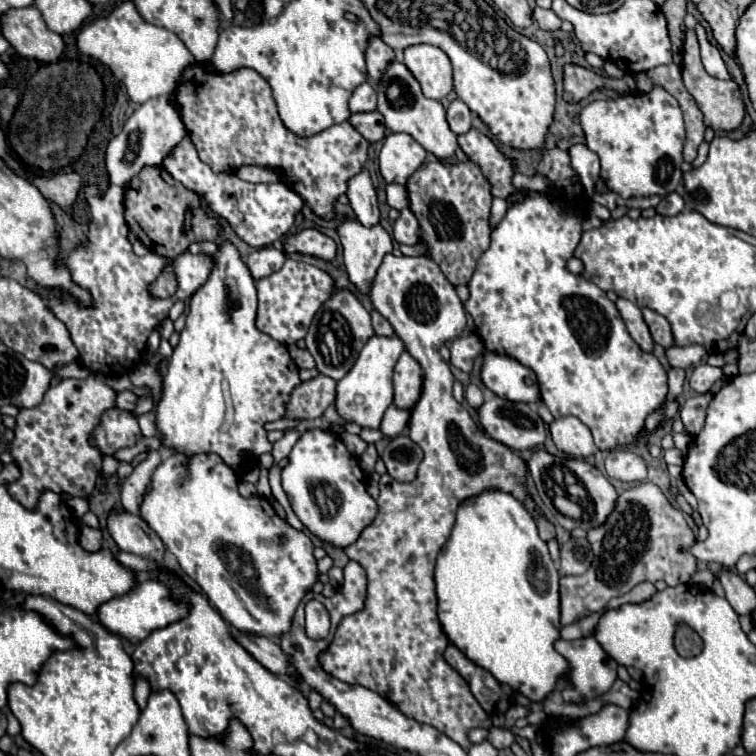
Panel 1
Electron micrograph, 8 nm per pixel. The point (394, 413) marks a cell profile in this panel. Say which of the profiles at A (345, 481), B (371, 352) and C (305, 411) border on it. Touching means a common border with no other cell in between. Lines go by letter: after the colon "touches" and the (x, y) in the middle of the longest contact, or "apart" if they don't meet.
A: apart
B: touches (383, 416)
C: apart

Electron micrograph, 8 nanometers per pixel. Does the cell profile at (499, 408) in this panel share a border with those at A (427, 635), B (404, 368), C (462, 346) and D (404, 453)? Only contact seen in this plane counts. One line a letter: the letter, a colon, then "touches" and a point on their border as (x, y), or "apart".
A: touches (498, 441)
B: apart
C: apart
D: apart

